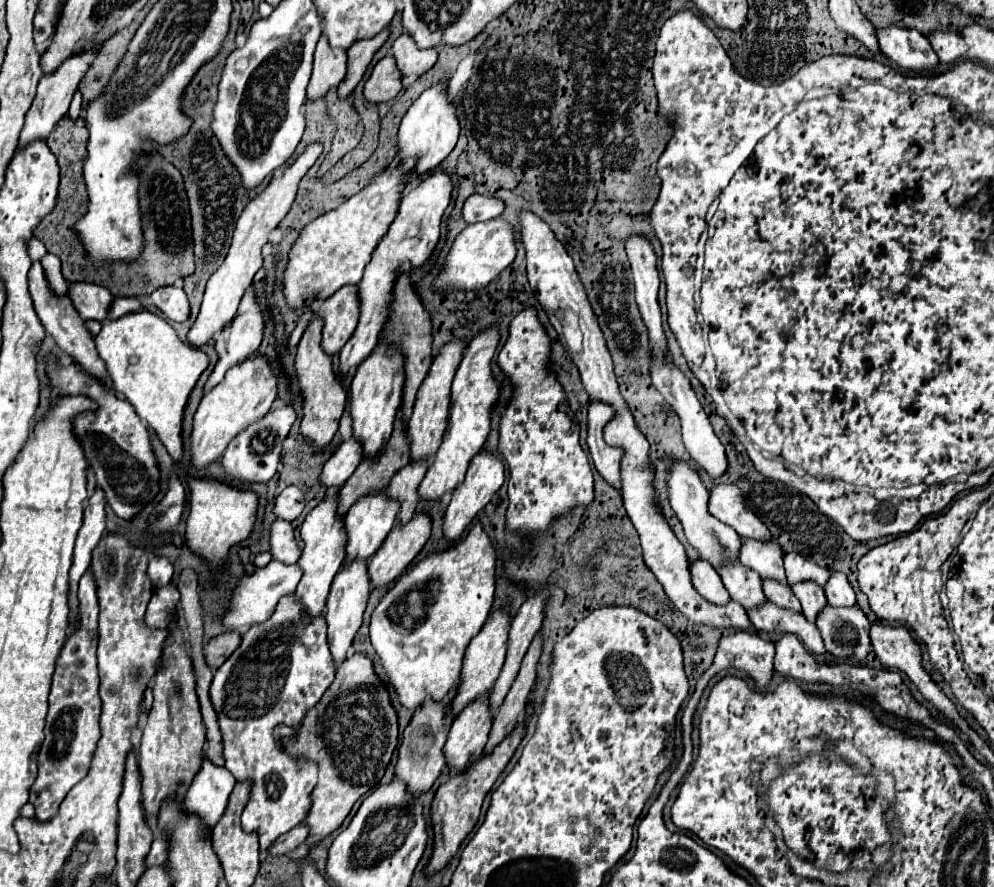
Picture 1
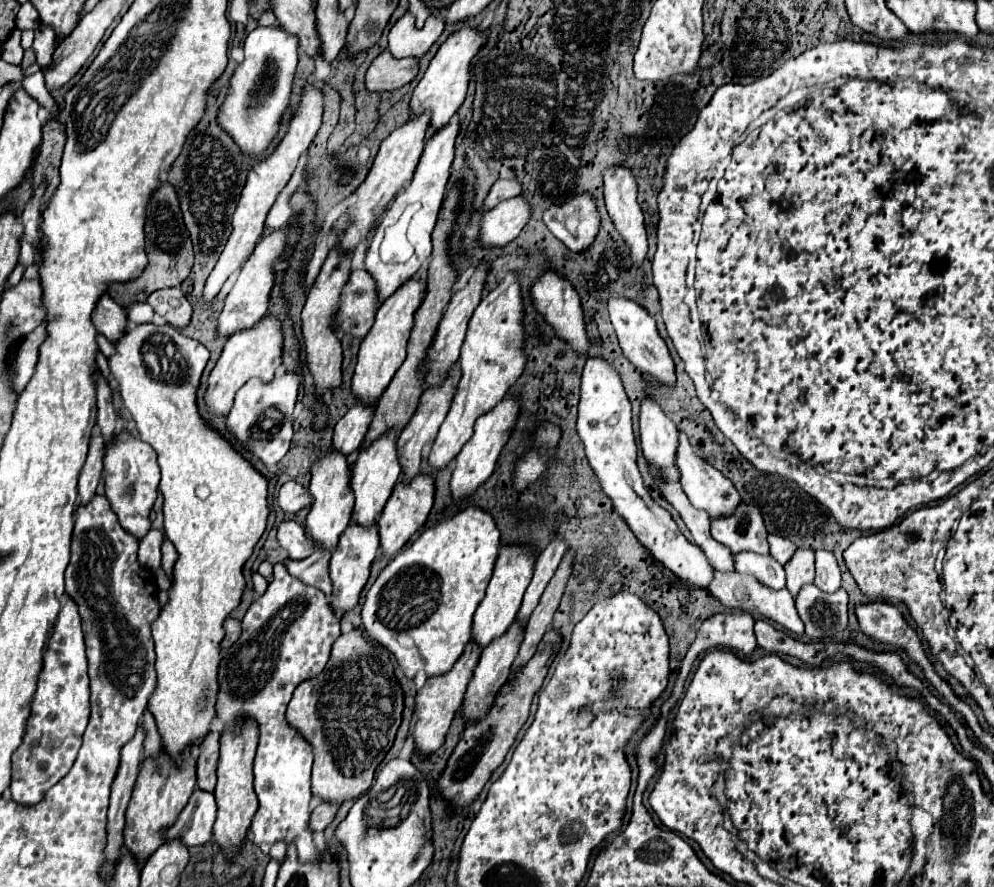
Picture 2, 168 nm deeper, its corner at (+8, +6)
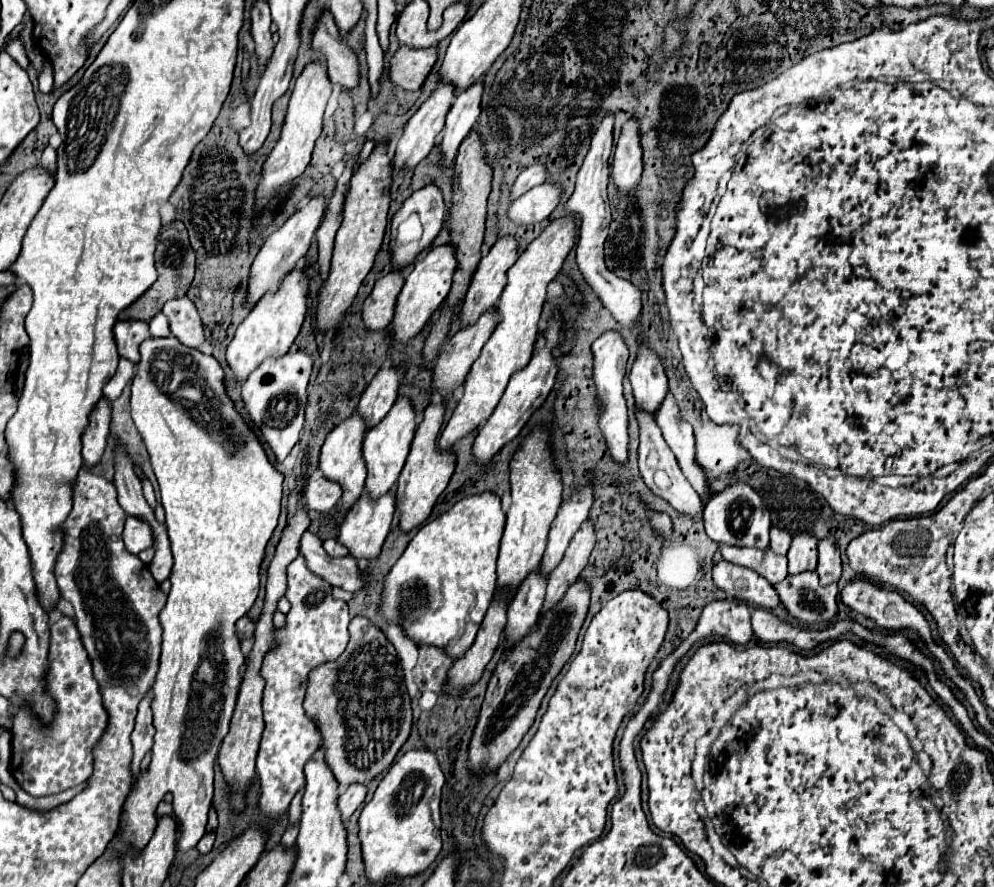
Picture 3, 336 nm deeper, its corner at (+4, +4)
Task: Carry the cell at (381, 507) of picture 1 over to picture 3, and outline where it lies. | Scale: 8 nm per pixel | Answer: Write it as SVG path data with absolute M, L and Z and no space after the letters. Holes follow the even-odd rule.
M399 397L395 401L395 405L391 407L391 411L385 415L385 419L365 433L365 441L363 441L363 455L367 461L365 487L373 499L379 499L383 493L387 493L397 483L397 477L399 477L399 473L405 465L407 453L409 453L409 445L413 441L415 427L417 427L417 421L415 421L415 409L411 405L411 399Z

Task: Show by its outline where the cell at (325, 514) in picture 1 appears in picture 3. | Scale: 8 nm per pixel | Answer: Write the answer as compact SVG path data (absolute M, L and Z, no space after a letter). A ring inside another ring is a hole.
M353 413L351 417L347 417L345 421L341 421L335 431L331 431L321 447L321 461L319 461L319 469L323 471L323 475L331 481L337 481L343 487L343 497L339 501L339 507L351 507L363 493L365 489L365 463L363 463L363 435L367 431L365 419L359 413Z

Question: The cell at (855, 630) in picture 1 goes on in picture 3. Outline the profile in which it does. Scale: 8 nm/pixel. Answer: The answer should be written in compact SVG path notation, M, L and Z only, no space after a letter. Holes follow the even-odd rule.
M815 571L787 575L783 583L773 587L787 611L801 625L823 625L837 617L837 585L823 587Z

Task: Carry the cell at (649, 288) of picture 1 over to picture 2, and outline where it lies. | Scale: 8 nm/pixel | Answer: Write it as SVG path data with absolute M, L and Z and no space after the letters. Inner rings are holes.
M611 167L605 171L605 205L617 233L629 247L631 261L641 265L647 255L647 233L637 203L637 183L629 169Z

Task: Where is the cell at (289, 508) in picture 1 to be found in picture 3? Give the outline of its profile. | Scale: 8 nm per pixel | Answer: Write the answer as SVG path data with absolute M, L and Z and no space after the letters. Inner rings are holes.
M313 477L307 481L307 485L301 491L301 497L307 503L307 509L315 509L321 513L329 513L329 507L335 507L341 499L343 489L335 481L329 481L327 477Z

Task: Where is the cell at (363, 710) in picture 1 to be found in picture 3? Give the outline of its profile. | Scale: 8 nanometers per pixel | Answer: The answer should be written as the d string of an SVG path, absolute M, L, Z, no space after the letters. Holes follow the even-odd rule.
M361 615L351 619L349 633L351 641L347 649L341 653L341 657L337 661L323 663L311 671L305 695L305 711L321 729L325 759L339 785L367 783L381 771L391 767L397 751L409 739L413 725L411 699L405 687L403 667L393 643L385 637L385 633L379 627L375 627L367 617Z

